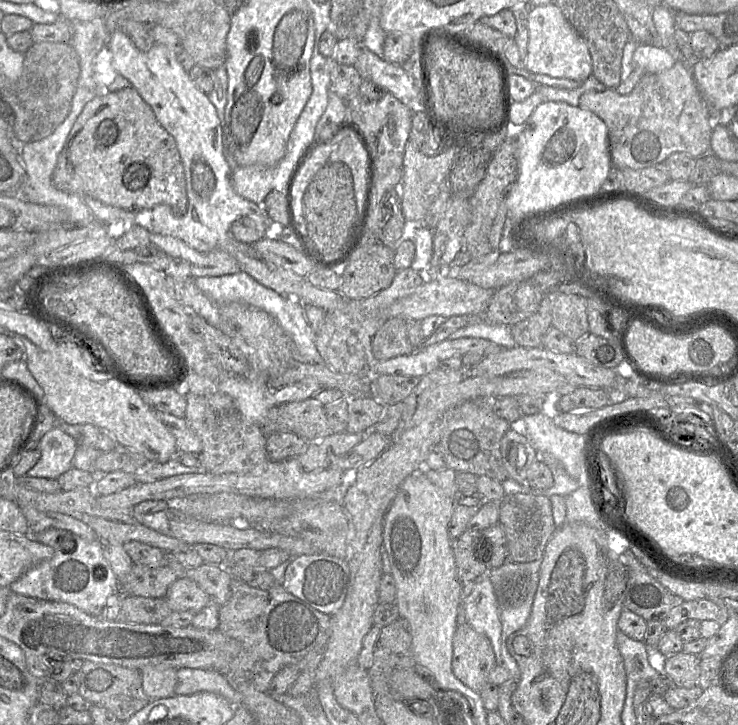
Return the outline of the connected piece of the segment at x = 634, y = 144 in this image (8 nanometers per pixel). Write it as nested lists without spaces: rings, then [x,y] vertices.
[[[676,61],[666,71],[644,74],[636,87],[627,95],[621,95],[615,89],[582,94],[579,106],[597,115],[607,126],[613,168],[643,169],[664,162],[673,153],[686,153],[693,158],[710,153],[714,123],[697,89],[692,66],[686,65],[683,61]]]

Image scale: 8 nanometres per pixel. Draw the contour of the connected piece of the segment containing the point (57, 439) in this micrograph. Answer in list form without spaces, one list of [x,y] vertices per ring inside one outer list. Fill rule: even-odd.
[[[54,427],[39,441],[41,456],[26,476],[35,478],[58,479],[73,468],[73,458],[77,450],[76,440]]]

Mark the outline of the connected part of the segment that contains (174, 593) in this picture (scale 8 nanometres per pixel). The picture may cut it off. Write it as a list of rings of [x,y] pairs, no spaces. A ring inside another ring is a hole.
[[[184,575],[179,576],[169,586],[164,599],[173,612],[197,613],[210,603],[207,593],[195,581]]]

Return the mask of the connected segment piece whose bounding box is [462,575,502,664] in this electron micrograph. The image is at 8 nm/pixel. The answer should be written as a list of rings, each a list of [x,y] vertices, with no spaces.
[[[486,575],[476,580],[473,591],[462,602],[467,623],[490,640],[497,664],[501,663],[501,606],[494,585]]]

